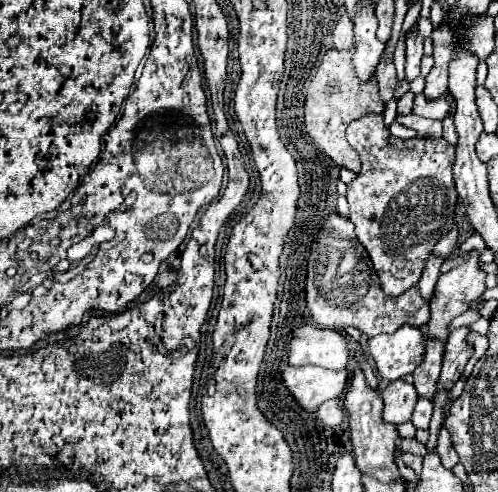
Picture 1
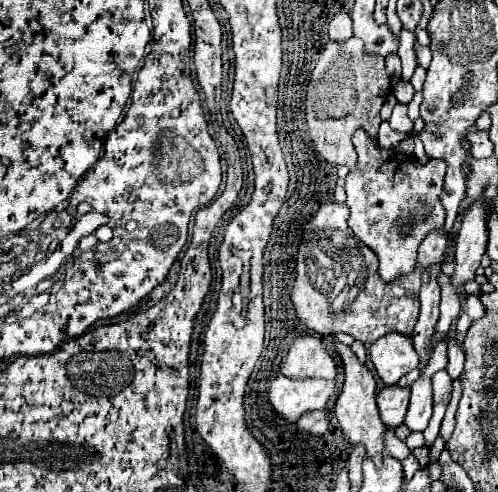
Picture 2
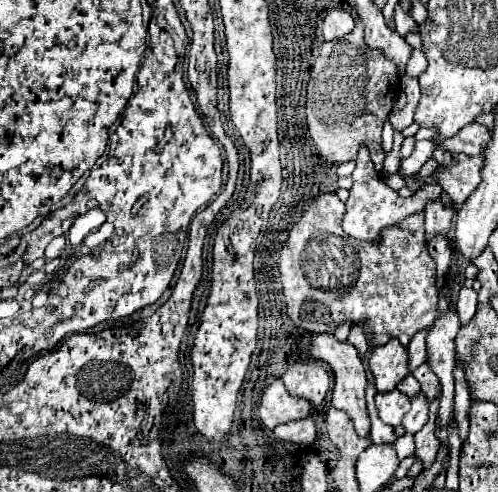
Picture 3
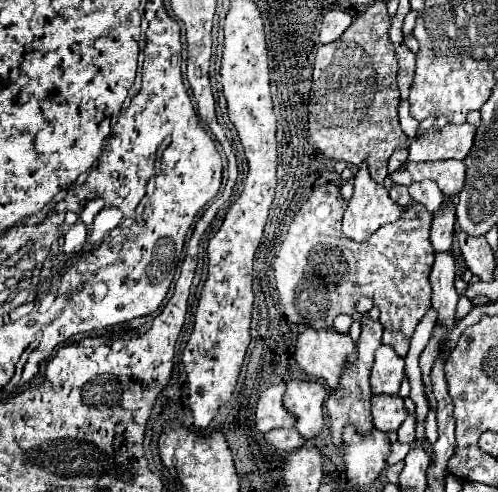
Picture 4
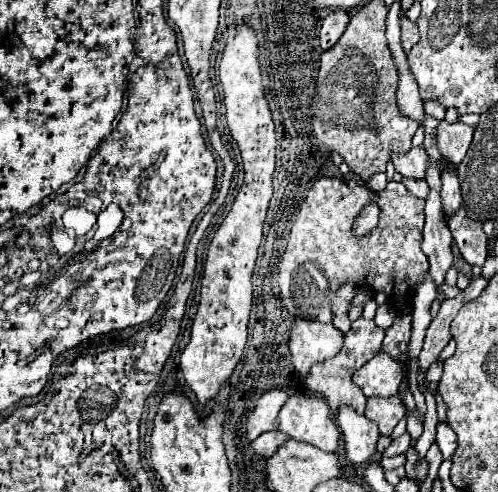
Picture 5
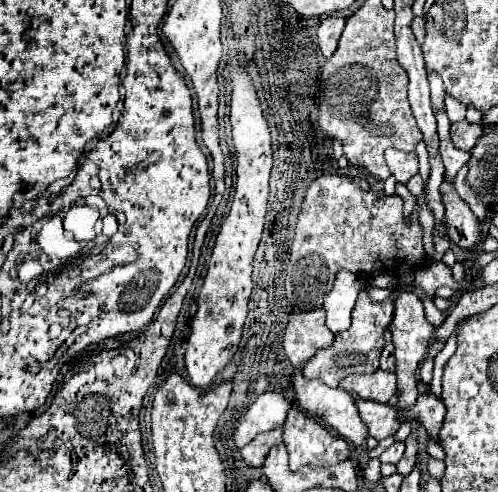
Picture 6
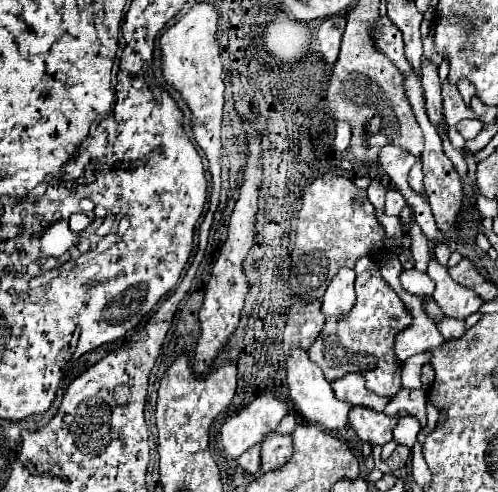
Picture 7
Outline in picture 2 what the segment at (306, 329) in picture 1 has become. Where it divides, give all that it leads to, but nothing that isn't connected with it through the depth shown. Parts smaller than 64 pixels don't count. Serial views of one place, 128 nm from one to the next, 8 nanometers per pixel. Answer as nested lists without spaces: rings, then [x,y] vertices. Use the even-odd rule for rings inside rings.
[[[298,336],[280,370],[290,378],[336,378],[336,360],[318,336]]]

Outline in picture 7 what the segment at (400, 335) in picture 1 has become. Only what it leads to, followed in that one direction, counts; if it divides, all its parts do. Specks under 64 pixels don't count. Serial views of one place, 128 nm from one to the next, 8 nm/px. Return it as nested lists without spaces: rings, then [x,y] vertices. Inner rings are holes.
[[[348,374],[348,376],[342,376],[340,380],[332,382],[332,388],[334,388],[336,396],[344,402],[350,402],[354,406],[368,406],[376,412],[384,410],[384,406],[388,404],[388,398],[378,396],[372,390],[368,390],[364,382],[366,380],[362,374]]]

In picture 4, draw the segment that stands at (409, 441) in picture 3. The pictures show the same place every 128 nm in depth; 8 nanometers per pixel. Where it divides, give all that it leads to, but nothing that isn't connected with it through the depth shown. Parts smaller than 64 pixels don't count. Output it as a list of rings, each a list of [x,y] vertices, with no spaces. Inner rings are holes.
[[[394,442],[394,444],[392,444],[392,454],[388,456],[388,458],[390,458],[390,462],[388,462],[388,464],[396,464],[396,462],[404,460],[404,456],[408,454],[408,450],[410,450],[410,444]]]

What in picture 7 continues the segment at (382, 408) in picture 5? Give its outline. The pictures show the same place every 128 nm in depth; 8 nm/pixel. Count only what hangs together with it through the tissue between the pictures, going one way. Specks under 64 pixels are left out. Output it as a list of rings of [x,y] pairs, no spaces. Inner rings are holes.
[[[352,406],[348,418],[350,418],[350,426],[356,430],[356,434],[362,440],[370,444],[380,444],[380,446],[392,440],[396,418],[364,406]]]

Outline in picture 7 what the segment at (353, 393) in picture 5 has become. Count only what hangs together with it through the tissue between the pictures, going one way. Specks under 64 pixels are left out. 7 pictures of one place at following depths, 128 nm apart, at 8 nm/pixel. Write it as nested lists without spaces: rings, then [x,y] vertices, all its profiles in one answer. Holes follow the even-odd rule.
[[[364,272],[360,276],[356,276],[356,304],[350,310],[350,314],[342,320],[336,318],[328,318],[326,320],[326,328],[322,330],[320,338],[310,346],[308,356],[314,364],[318,364],[326,376],[328,382],[334,382],[338,378],[342,378],[348,372],[360,372],[365,380],[366,387],[379,396],[388,398],[388,401],[398,392],[400,388],[400,360],[394,354],[394,336],[406,328],[410,324],[410,314],[404,308],[402,300],[398,298],[398,294],[386,284],[386,280],[380,276],[380,272]]]

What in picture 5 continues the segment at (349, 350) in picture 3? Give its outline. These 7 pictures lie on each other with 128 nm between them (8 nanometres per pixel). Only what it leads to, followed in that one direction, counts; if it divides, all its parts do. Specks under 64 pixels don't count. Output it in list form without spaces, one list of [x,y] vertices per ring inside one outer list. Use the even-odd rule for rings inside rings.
[[[298,318],[290,332],[290,354],[294,368],[306,376],[316,362],[324,362],[340,352],[344,334],[332,324],[320,324],[314,320]]]

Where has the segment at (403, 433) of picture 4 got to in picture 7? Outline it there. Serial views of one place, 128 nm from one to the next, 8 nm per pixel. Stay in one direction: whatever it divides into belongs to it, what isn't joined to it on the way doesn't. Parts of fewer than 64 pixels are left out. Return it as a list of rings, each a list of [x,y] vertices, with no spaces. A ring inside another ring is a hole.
[[[400,444],[400,446],[396,446],[396,450],[390,454],[390,458],[386,460],[386,464],[388,464],[390,470],[398,470],[398,468],[406,466],[408,456],[410,456],[410,448],[404,448],[404,446]]]

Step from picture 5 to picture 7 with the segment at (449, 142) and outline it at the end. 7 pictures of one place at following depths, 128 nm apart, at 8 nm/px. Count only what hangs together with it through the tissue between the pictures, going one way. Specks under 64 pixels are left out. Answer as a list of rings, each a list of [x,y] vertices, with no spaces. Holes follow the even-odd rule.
[[[462,120],[456,124],[456,130],[464,136],[464,140],[472,140],[480,134],[480,128],[482,128],[482,122],[480,120]]]

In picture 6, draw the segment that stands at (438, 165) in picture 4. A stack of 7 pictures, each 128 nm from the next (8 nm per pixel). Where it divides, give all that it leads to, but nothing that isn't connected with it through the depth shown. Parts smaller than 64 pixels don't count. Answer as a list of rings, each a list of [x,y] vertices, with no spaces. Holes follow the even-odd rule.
[[[388,148],[384,152],[384,158],[386,158],[386,164],[388,164],[392,176],[402,184],[406,184],[414,174],[418,174],[416,152],[400,152],[396,148]]]

